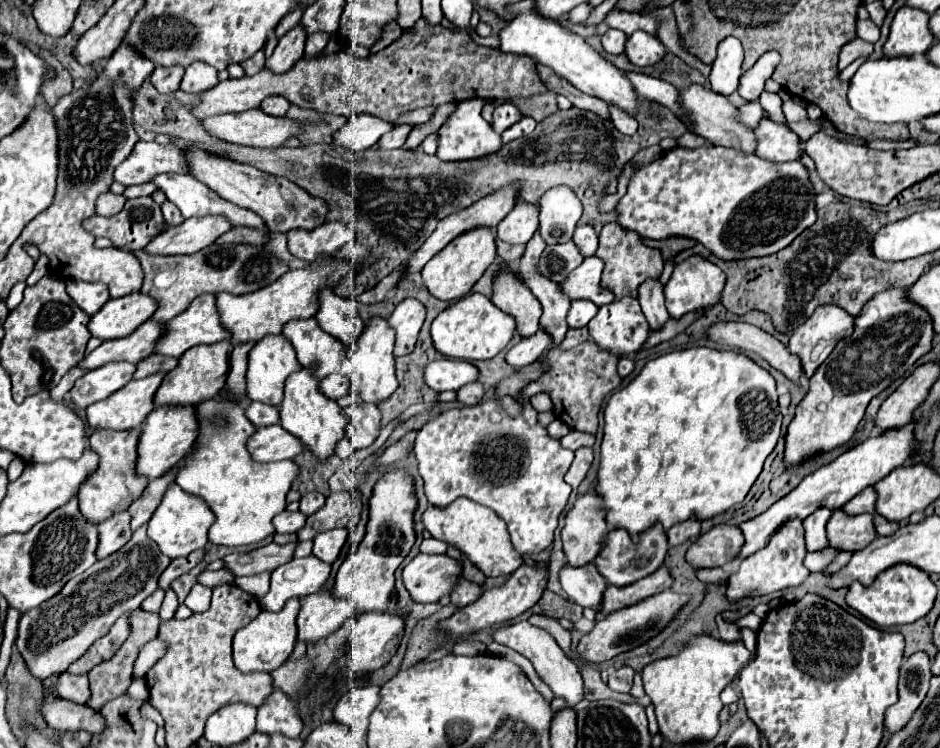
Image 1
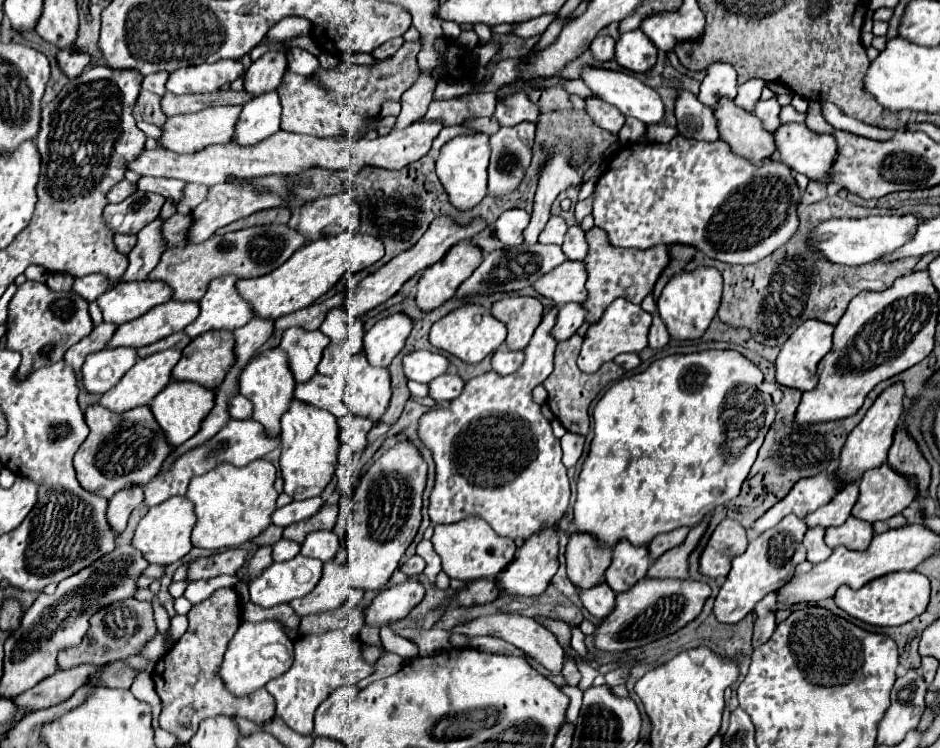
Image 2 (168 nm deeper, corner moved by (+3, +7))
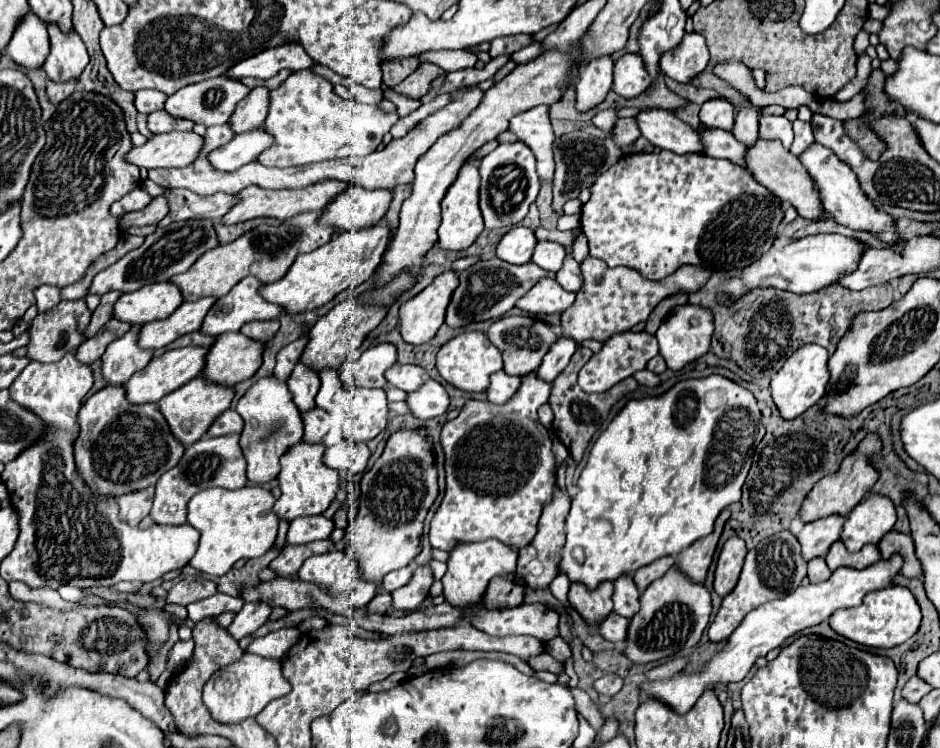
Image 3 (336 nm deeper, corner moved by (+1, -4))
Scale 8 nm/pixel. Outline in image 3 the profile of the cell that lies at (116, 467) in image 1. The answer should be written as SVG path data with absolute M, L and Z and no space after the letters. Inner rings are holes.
M105 386L103 390L95 392L79 410L79 438L75 440L75 464L79 470L79 476L93 488L93 492L103 494L105 498L113 498L119 494L135 492L153 486L163 472L179 464L185 448L177 440L173 440L173 434L169 432L169 426L159 412L157 404L143 404L133 406L125 398L123 386Z

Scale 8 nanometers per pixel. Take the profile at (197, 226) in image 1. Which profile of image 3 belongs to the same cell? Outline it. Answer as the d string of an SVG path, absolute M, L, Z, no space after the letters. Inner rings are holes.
M325 180L325 182L313 184L309 188L299 188L299 190L265 190L259 186L249 186L237 194L237 204L233 204L233 208L229 208L229 212L221 218L221 224L231 226L231 224L245 222L245 220L253 220L253 218L289 220L291 216L297 216L301 212L319 212L345 188L347 184L341 180Z

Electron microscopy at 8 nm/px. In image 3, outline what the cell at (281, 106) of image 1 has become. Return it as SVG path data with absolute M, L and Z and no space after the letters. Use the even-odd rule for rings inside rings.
M257 128L257 132L241 132L241 136L235 136L229 144L223 144L221 148L215 148L209 154L209 162L217 170L233 172L253 160L273 144L273 136L265 132L265 128Z

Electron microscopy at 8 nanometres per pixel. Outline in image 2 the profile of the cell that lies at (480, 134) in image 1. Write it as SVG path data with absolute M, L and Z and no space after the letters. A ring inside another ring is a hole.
M459 135L443 145L437 159L437 177L449 195L449 203L459 211L469 211L481 203L487 193L487 165L489 165L489 135Z

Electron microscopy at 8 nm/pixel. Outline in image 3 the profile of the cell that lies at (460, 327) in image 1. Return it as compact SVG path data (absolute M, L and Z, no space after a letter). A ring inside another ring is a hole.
M461 332L455 338L451 338L447 344L441 346L437 352L437 370L439 374L453 386L465 390L465 392L481 392L489 386L489 376L503 368L503 358L497 346L487 338L485 332Z

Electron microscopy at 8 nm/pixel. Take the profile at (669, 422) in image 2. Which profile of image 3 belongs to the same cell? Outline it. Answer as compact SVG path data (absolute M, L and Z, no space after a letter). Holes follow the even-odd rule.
M711 374L705 378L689 378L689 380L681 380L677 382L673 388L669 388L665 394L659 396L647 396L641 400L629 400L617 414L615 418L609 422L609 426L599 434L599 438L595 440L587 464L579 476L577 482L577 494L571 502L571 512L567 516L567 544L563 548L561 554L561 562L559 562L559 570L567 572L571 582L581 582L587 588L595 588L599 582L603 580L617 580L623 574L635 572L637 568L651 564L653 560L673 554L677 556L681 550L685 550L687 546L691 546L695 540L707 536L709 532L713 532L713 524L715 518L721 514L723 508L735 504L737 500L741 500L741 488L747 480L749 468L753 464L753 456L755 456L755 448L757 444L763 440L765 436L765 424L761 422L761 410L757 406L757 400L753 396L751 390L739 386L737 382L719 376L719 374Z

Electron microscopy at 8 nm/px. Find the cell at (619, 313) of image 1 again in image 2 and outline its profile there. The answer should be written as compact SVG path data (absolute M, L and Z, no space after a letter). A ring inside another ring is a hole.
M627 299L613 301L609 305L607 313L603 315L603 319L599 321L599 325L589 327L581 353L579 353L579 359L577 359L579 369L583 373L595 373L595 371L599 371L599 367L603 363L613 361L619 353L639 353L641 349L645 349L651 321L653 321L653 317L649 313L645 313L639 305L631 305Z

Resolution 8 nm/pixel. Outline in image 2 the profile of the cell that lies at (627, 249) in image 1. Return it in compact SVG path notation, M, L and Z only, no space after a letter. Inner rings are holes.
M593 227L591 231L585 233L589 251L587 257L583 259L583 265L587 269L587 299L581 303L581 307L587 311L587 323L597 323L605 309L617 299L623 297L635 305L639 305L651 291L653 285L657 283L661 271L669 265L669 247L667 245L655 245L655 249L615 249L613 245L607 245L607 235L603 229ZM623 275L629 275L635 283L631 287L621 287L619 279Z

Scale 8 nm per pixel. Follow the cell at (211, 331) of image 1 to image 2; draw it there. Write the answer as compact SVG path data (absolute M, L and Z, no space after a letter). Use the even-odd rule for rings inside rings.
M233 275L211 281L205 297L199 301L199 317L185 329L191 339L213 329L237 329L253 319L255 313L249 301L245 301L235 287L237 281L239 277Z

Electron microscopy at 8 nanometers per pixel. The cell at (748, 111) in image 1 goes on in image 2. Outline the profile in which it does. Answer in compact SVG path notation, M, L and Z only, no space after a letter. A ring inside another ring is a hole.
M777 97L769 99L769 101L757 101L755 105L755 111L753 111L761 121L763 121L763 127L771 133L775 133L781 125L779 121L779 113L781 113L781 105L777 103Z

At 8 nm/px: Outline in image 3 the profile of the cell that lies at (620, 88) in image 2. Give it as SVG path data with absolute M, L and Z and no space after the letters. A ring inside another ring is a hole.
M645 108L637 116L637 126L641 134L663 150L671 150L677 154L687 152L703 152L697 130L681 122L671 110L663 108Z

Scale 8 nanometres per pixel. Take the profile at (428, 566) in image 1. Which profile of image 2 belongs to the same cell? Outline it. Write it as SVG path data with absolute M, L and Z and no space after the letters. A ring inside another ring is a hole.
M413 555L411 559L407 559L399 567L399 571L403 571L407 577L421 577L423 575L423 569L425 569L425 561L419 555Z

